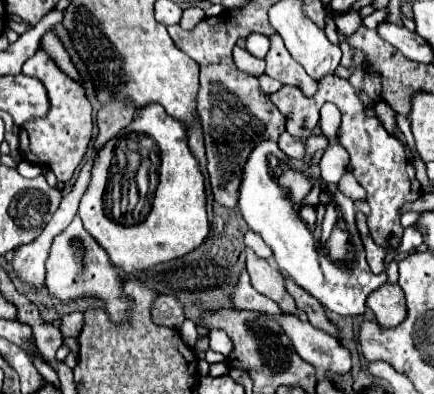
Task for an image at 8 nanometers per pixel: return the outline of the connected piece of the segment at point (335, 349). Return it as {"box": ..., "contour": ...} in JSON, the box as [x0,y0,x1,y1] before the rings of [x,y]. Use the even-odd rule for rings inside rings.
{"box":[275,314,352,374],"contour":[[[283,314],[275,320],[283,332],[287,332],[299,356],[313,364],[317,370],[346,374],[352,369],[351,352],[331,334],[313,328],[309,322],[299,320],[295,314]]]}

